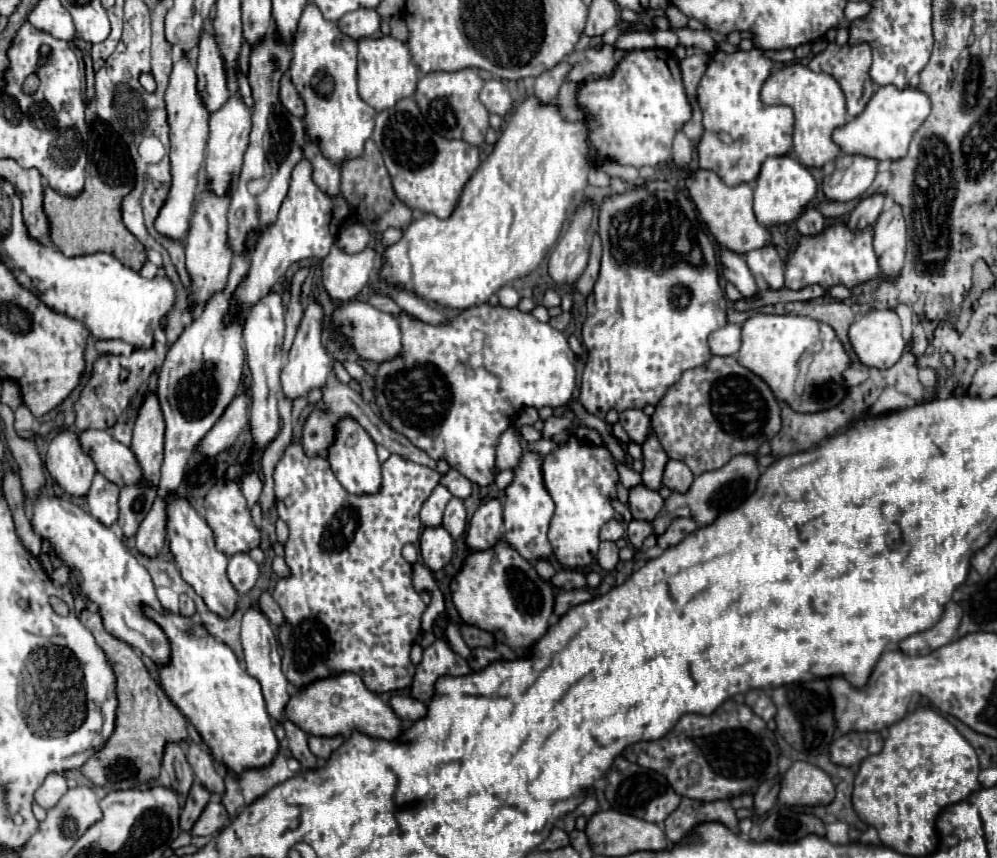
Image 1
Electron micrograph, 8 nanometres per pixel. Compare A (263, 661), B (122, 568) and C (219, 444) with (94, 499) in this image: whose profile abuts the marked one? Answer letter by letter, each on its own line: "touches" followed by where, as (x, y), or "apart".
A: apart
B: touches (98, 519)
C: apart

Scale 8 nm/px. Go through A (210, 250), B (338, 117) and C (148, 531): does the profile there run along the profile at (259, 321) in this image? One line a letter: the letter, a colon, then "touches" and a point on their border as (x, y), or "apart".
A: apart
B: apart
C: touches (242, 343)

